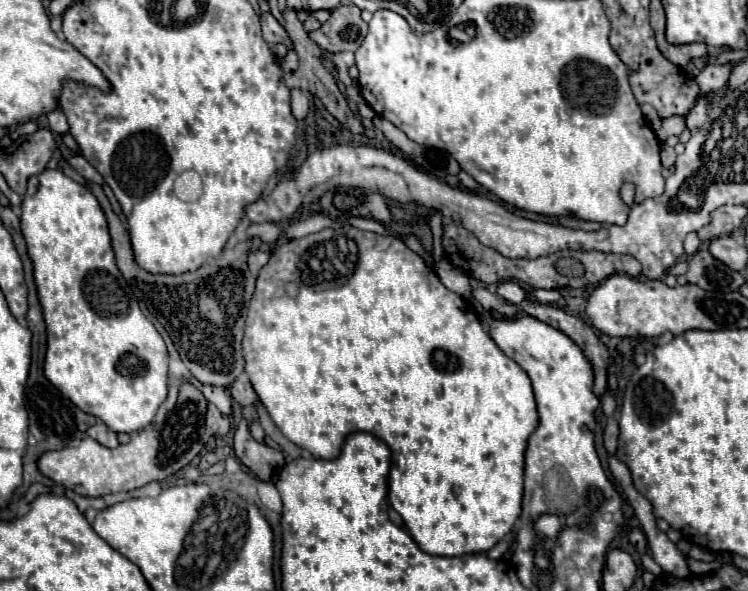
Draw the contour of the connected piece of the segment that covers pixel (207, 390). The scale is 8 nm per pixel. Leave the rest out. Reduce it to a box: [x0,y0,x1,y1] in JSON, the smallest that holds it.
[189,379,231,417]

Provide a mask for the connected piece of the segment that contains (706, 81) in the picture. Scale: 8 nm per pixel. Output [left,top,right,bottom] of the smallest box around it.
[695,63,731,91]

